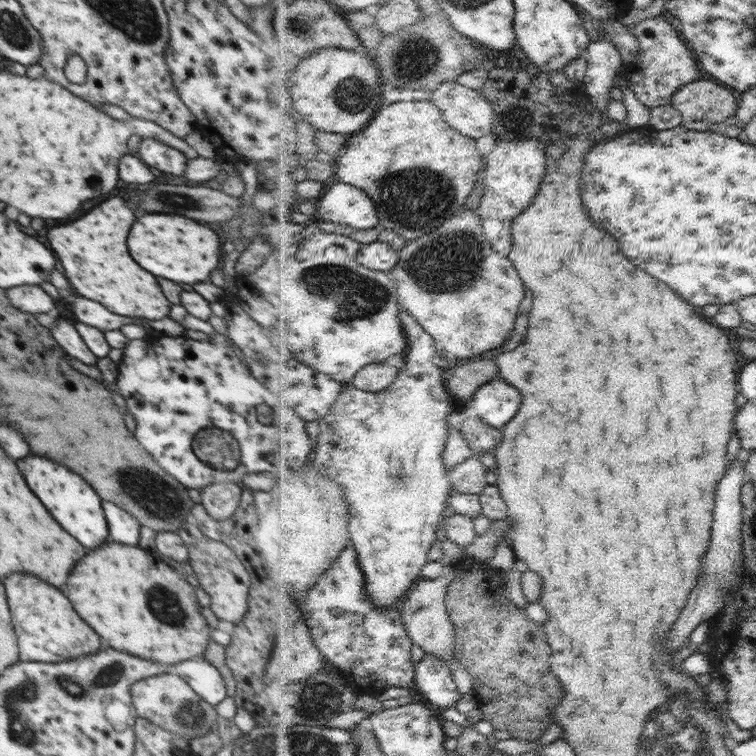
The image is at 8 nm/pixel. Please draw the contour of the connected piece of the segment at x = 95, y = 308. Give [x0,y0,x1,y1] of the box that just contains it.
[72,298,132,332]

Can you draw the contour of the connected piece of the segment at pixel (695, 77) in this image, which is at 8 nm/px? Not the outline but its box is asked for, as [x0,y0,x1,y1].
[628,16,707,108]

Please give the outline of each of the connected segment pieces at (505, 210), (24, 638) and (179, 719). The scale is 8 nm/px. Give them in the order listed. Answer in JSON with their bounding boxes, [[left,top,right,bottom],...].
[[477,138,548,255],[4,574,102,663],[129,673,219,737]]

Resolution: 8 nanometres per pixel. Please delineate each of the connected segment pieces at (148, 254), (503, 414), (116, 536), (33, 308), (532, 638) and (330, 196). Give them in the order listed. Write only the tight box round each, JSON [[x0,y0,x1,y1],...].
[[128,214,220,284],[470,376,524,429],[102,502,141,547],[7,285,55,313],[447,558,566,741],[319,183,381,228]]

